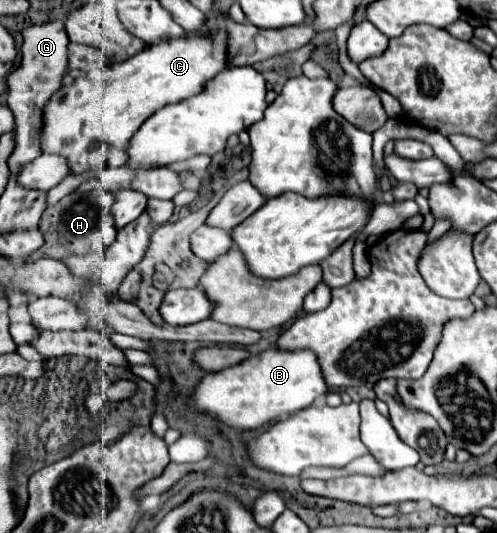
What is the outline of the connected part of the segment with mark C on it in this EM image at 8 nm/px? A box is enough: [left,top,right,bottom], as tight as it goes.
[41,29,227,175]

